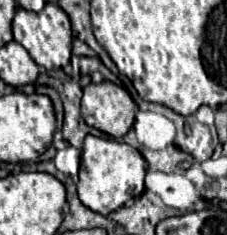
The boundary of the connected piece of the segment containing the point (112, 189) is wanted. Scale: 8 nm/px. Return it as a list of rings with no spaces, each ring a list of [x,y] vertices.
[[[88,135],[84,139],[84,149],[80,159],[78,197],[88,209],[100,215],[116,211],[128,199],[144,191],[144,175],[146,175],[146,165],[138,149],[126,143],[118,143],[114,139],[104,139],[94,135]]]

